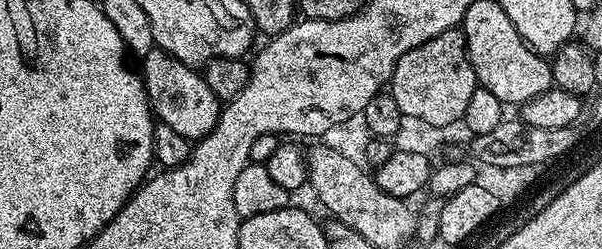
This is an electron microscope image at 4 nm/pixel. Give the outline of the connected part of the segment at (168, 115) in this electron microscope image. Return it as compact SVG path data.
M156 47L140 58L139 65L139 76L145 82L145 93L149 96L149 108L158 122L168 125L190 143L200 141L213 130L223 105L194 66L185 65Z

